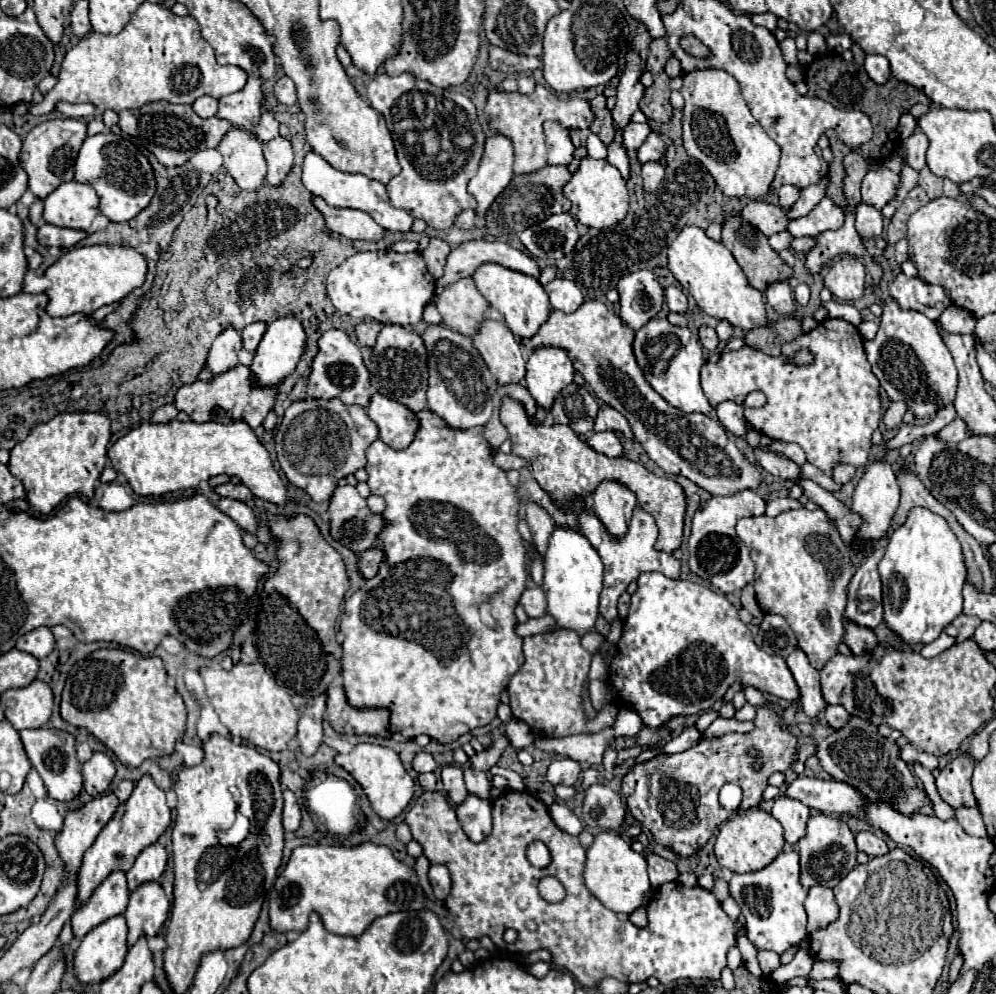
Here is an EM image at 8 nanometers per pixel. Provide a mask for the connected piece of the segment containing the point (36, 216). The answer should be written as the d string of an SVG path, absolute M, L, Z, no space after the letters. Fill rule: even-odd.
M37 198L37 200L31 204L31 208L29 208L29 218L31 218L31 222L33 222L35 226L41 226L41 218L43 218L43 200L41 200L41 198Z

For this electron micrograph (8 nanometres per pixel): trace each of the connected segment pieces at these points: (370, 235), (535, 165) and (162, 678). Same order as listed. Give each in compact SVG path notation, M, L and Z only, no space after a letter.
M313 196L313 204L323 214L327 228L349 240L377 242L385 236L385 230L367 212L351 210L351 208L331 208L323 202L323 198L315 198L315 196Z
M537 86L533 94L505 92L495 88L489 92L487 104L485 104L485 118L493 134L503 134L513 142L513 148L515 148L513 174L533 174L547 166L547 144L543 134L543 122L555 120L567 130L589 128L589 124L593 122L593 112L589 102L583 100L581 96L555 94L547 86Z
M121 648L97 650L73 664L61 700L61 718L73 726L87 728L95 738L99 738L107 748L111 748L121 760L121 764L127 768L137 768L147 758L171 754L175 742L181 740L185 732L185 716L187 710L181 694L167 684L163 660L157 656L133 654Z

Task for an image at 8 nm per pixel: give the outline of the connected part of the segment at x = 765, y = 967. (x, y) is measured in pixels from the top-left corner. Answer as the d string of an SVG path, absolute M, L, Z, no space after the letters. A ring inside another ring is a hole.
M759 952L757 958L759 958L761 972L763 972L765 976L769 976L773 970L777 970L777 958L779 958L777 954L771 954L771 952Z

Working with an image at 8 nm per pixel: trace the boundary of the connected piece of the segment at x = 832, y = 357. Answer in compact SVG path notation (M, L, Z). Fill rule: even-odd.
M827 318L817 324L807 334L801 334L799 338L787 342L781 346L781 358L773 358L753 346L743 346L741 350L723 352L717 362L705 362L701 368L701 386L709 402L719 404L723 400L733 400L737 404L743 404L747 394L761 390L767 396L767 404L761 408L745 408L747 422L761 434L767 434L773 440L781 442L795 442L805 450L807 462L815 464L825 474L833 474L833 468L839 464L851 464L855 468L865 466L869 458L869 450L873 446L871 436L877 430L883 406L881 406L881 394L879 394L879 380L871 372L871 366L865 358L863 340L859 330L839 318ZM797 348L809 348L815 354L815 362L811 366L793 366L787 364L787 356L791 356Z

